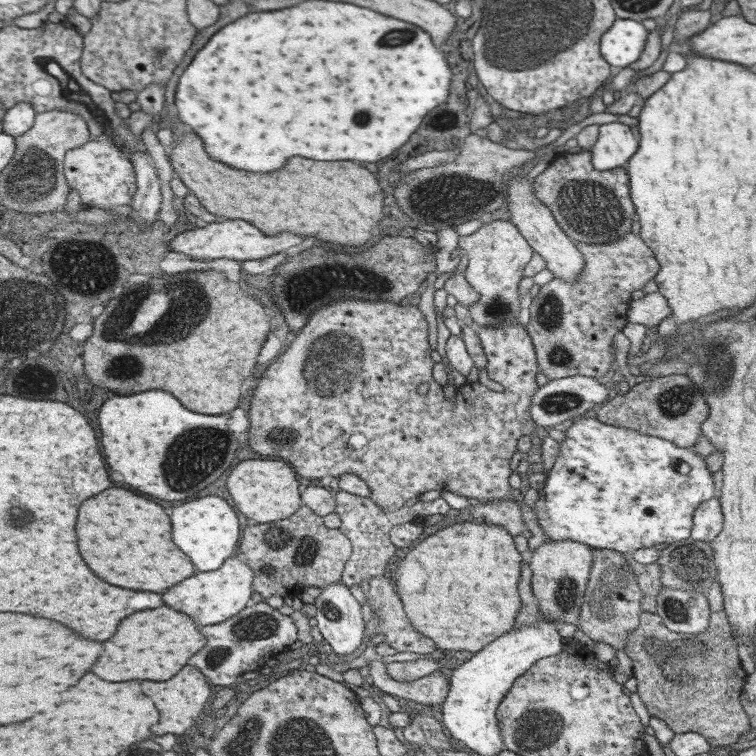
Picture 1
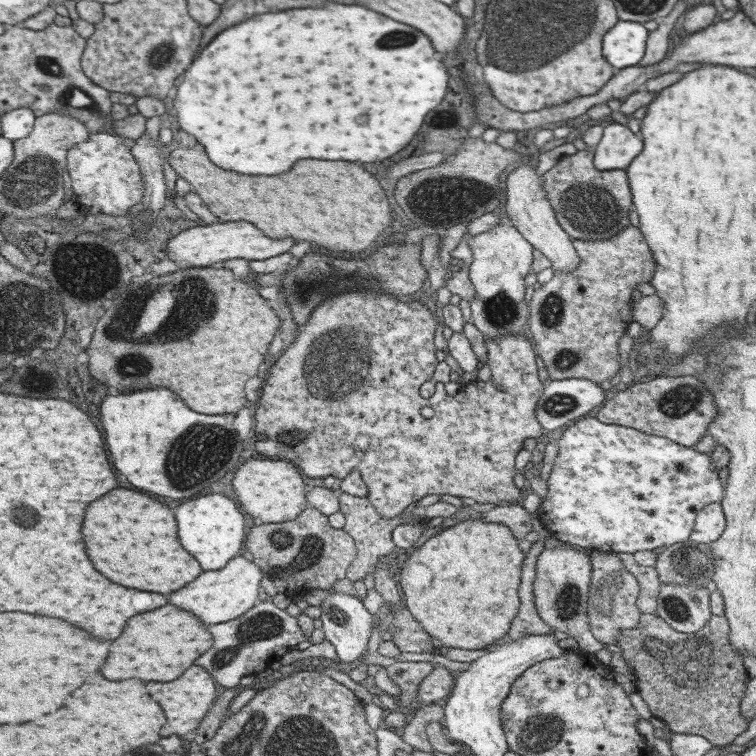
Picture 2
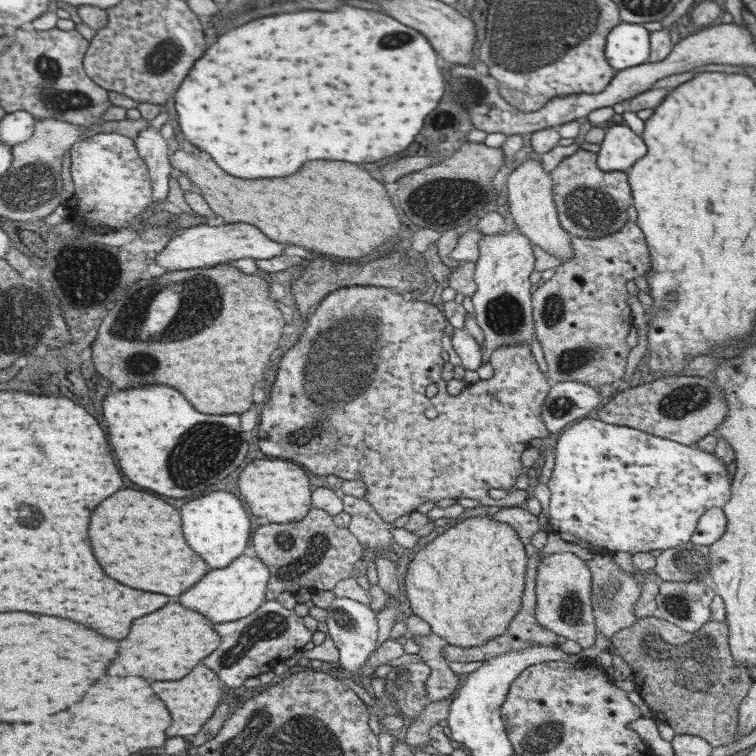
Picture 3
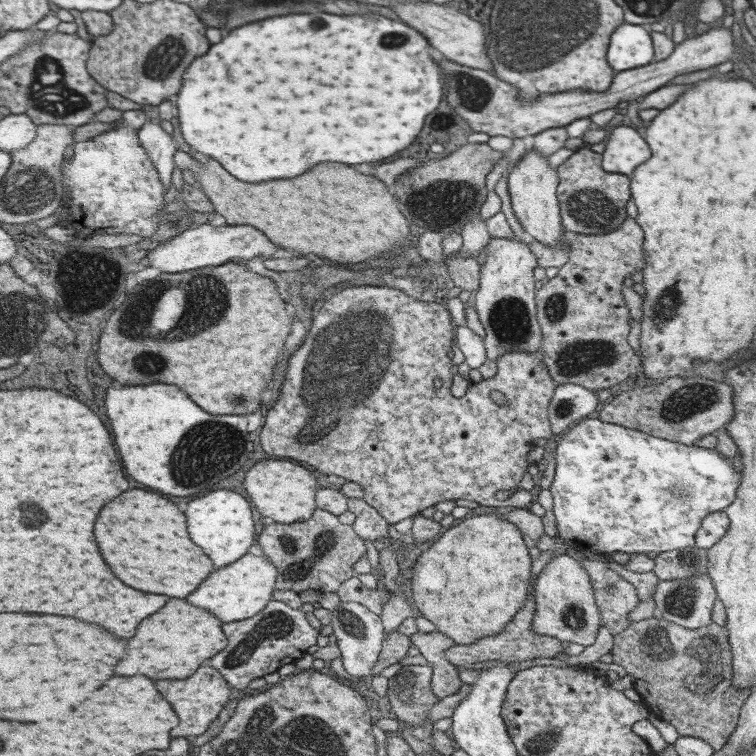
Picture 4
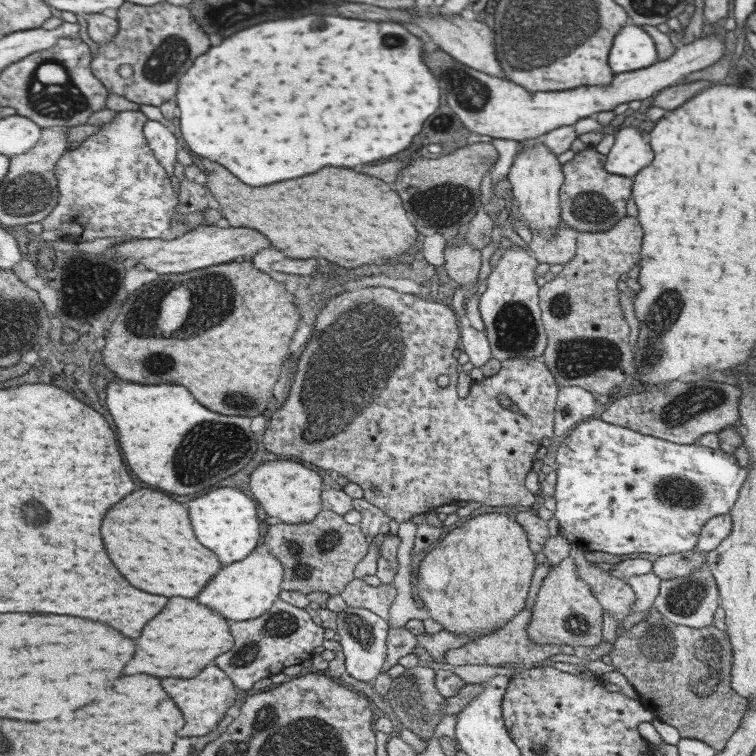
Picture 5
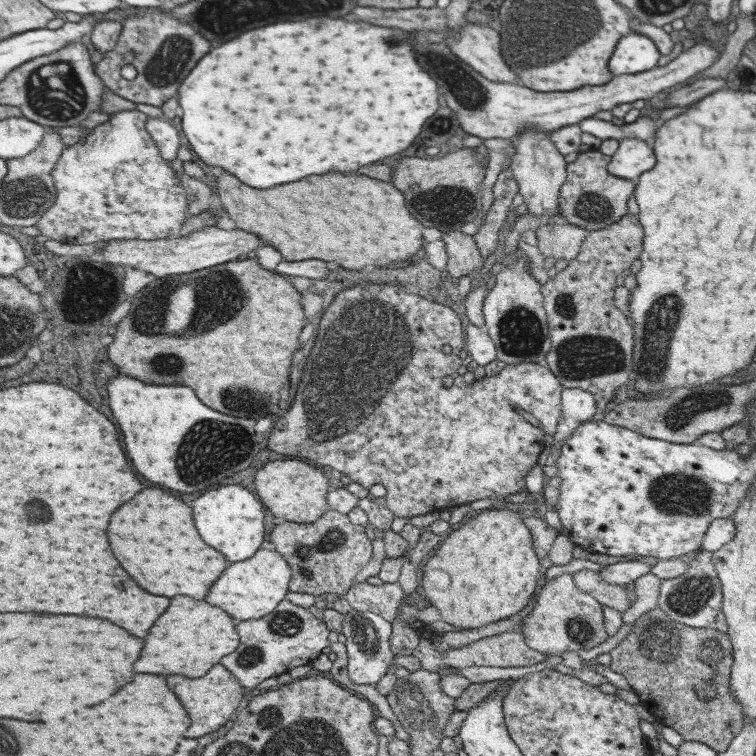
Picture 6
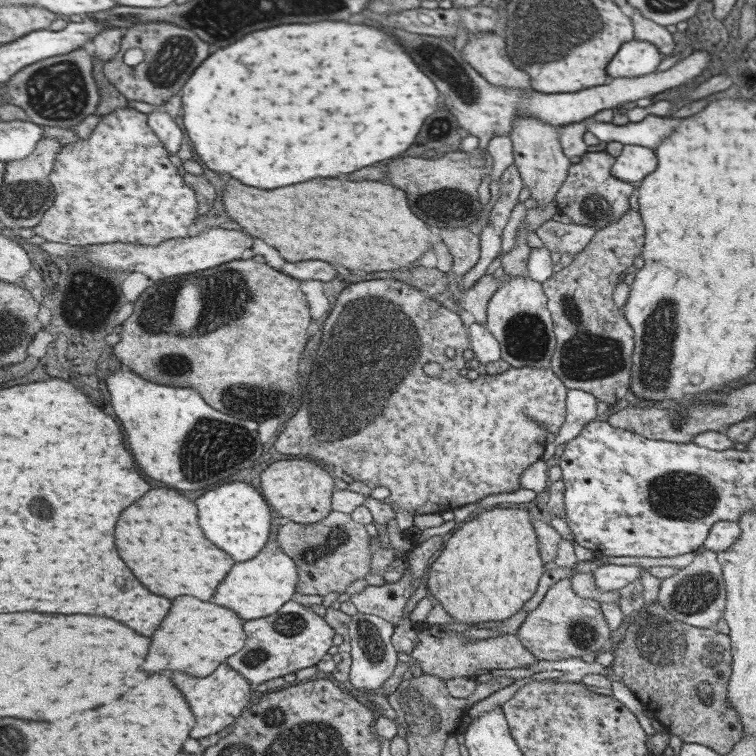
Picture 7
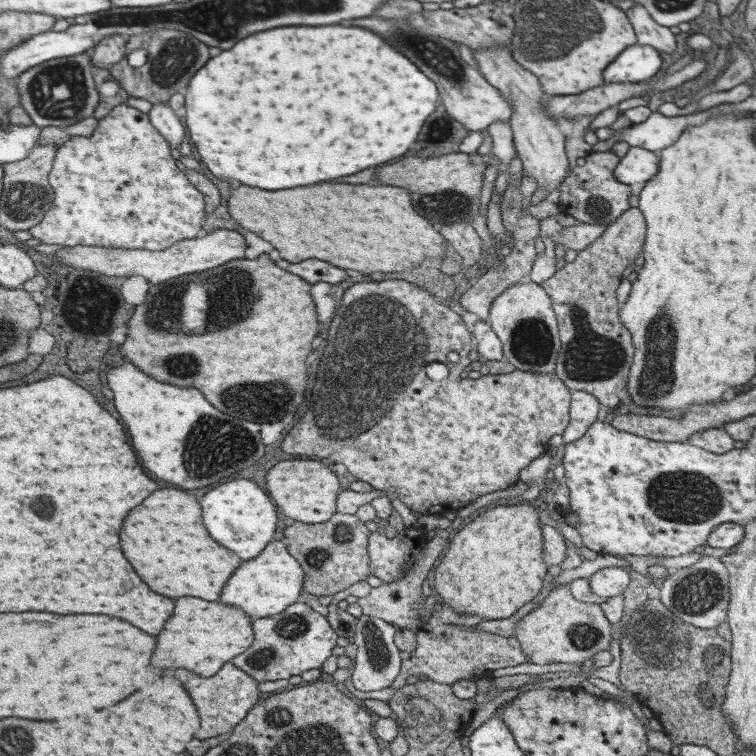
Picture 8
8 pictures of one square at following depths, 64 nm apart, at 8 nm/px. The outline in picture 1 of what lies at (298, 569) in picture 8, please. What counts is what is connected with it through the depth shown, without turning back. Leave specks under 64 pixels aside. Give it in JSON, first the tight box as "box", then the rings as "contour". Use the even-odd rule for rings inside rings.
{"box":[165,558,256,627],"contour":[[[237,558],[228,559],[223,566],[217,567],[217,570],[193,574],[193,578],[165,592],[165,604],[191,616],[199,627],[223,623],[244,610],[245,602],[251,596],[251,578],[256,578],[256,574],[246,562]]]}

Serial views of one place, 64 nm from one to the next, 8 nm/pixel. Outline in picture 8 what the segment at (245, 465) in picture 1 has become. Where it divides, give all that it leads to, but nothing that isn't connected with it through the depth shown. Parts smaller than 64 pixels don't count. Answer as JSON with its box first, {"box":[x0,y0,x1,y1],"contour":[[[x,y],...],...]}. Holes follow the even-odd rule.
{"box":[265,458,340,523],"contour":[[[311,458],[277,462],[265,474],[265,488],[269,488],[269,496],[276,502],[281,514],[287,516],[287,522],[325,523],[337,512],[337,500],[340,494],[339,482],[337,482],[335,474],[329,472],[326,465]]]}

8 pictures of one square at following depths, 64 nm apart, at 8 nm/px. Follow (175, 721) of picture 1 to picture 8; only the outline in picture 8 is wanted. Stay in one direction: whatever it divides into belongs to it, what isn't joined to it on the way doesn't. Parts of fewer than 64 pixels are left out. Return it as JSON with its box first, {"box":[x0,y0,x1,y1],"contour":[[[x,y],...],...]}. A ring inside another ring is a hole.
{"box":[177,664,257,738],"contour":[[[224,664],[217,676],[199,678],[189,670],[177,670],[177,680],[189,688],[189,694],[193,696],[193,704],[197,704],[197,712],[201,712],[201,732],[197,732],[197,738],[211,738],[213,736],[229,733],[233,726],[242,722],[255,705],[257,700],[257,686],[255,680],[247,672],[237,668],[236,665]]]}

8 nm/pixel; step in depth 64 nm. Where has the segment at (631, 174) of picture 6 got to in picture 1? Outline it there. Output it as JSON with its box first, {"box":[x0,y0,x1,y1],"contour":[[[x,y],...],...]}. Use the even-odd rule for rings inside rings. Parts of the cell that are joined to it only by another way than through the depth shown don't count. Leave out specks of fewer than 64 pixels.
{"box":[588,122,637,171],"contour":[[[611,122],[599,125],[597,139],[588,151],[592,155],[593,168],[608,171],[624,167],[636,152],[637,140],[629,126]]]}

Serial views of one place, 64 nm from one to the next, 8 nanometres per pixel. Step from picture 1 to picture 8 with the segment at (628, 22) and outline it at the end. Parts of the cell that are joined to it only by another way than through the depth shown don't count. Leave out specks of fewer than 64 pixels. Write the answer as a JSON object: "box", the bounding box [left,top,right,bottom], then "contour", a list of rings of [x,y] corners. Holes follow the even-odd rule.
{"box":[604,45,661,83],"contour":[[[633,45],[625,48],[617,60],[613,60],[613,68],[605,72],[604,83],[627,82],[640,83],[649,80],[661,66],[661,58],[657,50],[645,45]]]}

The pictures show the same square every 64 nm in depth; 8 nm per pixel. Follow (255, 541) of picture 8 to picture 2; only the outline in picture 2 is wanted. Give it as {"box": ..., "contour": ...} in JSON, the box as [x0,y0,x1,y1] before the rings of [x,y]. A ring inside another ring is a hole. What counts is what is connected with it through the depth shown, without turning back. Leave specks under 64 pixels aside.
{"box":[175,494,245,571],"contour":[[[209,494],[209,496],[195,498],[193,502],[179,506],[175,512],[181,528],[181,544],[185,544],[189,552],[193,552],[195,560],[201,560],[201,568],[218,571],[227,566],[233,556],[239,552],[245,534],[243,516],[237,510],[235,502],[231,502],[223,494]]]}

